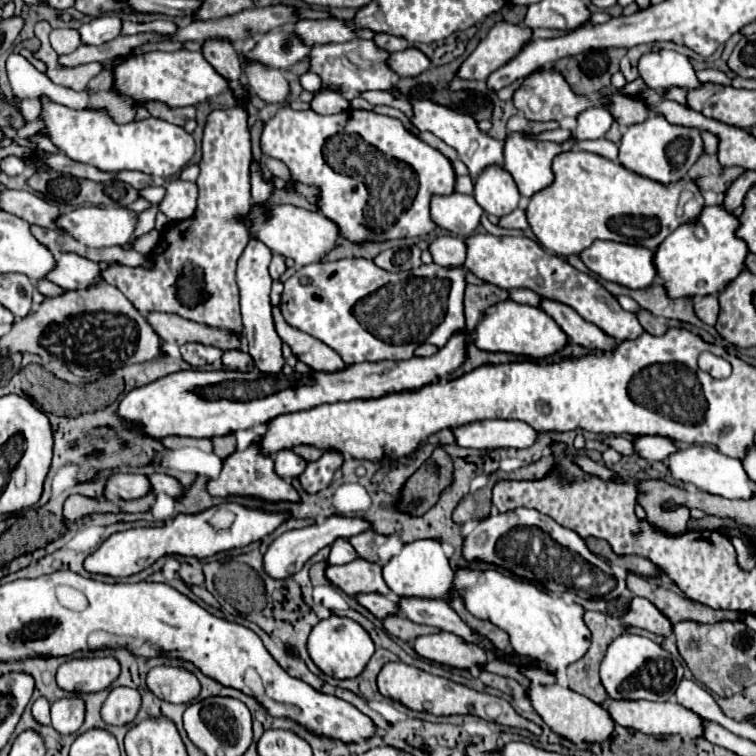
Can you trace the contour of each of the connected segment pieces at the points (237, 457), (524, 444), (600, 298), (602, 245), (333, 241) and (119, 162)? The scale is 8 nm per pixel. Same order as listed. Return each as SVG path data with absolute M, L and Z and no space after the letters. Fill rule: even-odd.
M255 445L247 447L245 451L235 451L229 459L225 459L219 479L209 481L207 491L213 497L229 497L229 495L253 497L253 499L261 499L261 501L267 501L267 503L279 503L279 501L299 503L301 501L301 497L293 489L293 485L273 473L273 459L267 457L267 455L261 455L259 447L255 447Z
M487 419L475 421L461 429L453 429L457 445L471 449L499 449L499 447L517 447L527 449L535 443L537 431L523 421L505 421L505 419Z
M475 233L465 239L467 259L465 267L477 275L479 279L497 285L501 289L531 289L543 299L559 301L573 307L583 319L595 323L607 335L619 341L637 339L643 333L637 317L617 303L617 299L599 285L591 275L577 271L569 263L565 263L559 255L545 251L537 241L529 237L495 237L489 233Z
M595 241L591 247L583 249L579 257L591 273L599 275L605 281L613 281L613 283L619 283L631 289L649 287L653 277L657 275L653 267L653 253L639 245L627 245L627 243L615 243L615 241Z
M253 205L249 213L249 233L263 241L273 253L279 253L283 257L291 257L299 267L323 259L329 251L335 249L339 239L339 227L321 215L319 211L307 211L293 205L273 205L271 217L265 215L265 209L261 205Z
M41 97L41 115L45 127L39 131L45 135L61 153L69 159L93 165L105 173L119 171L141 171L147 175L171 177L177 175L193 157L195 143L193 137L183 129L169 121L147 117L131 123L115 123L107 109L69 109L51 101L49 97Z

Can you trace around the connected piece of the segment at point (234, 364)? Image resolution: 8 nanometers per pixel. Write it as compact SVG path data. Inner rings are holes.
M229 349L223 353L223 365L227 369L237 369L237 371L249 371L253 369L253 359L249 357L249 353L237 351L237 349Z

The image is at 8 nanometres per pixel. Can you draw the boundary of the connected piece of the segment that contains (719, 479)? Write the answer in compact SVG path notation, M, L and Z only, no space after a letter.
M691 445L687 449L677 449L667 457L667 469L673 479L691 483L699 491L705 491L711 495L721 495L725 499L745 499L753 495L753 489L751 489L753 483L749 481L749 477L745 477L745 471L741 469L741 461L733 457L725 457L717 449L711 449L705 445Z

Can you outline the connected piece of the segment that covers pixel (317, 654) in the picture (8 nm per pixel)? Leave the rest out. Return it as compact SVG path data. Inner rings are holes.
M331 615L327 617L325 621L319 621L311 635L309 635L309 643L307 643L307 649L309 649L309 655L313 659L313 663L329 677L335 677L335 679L351 679L351 677L357 677L367 661L371 659L375 647L373 647L373 641L369 637L369 633L353 619L349 617L339 617L339 615Z

